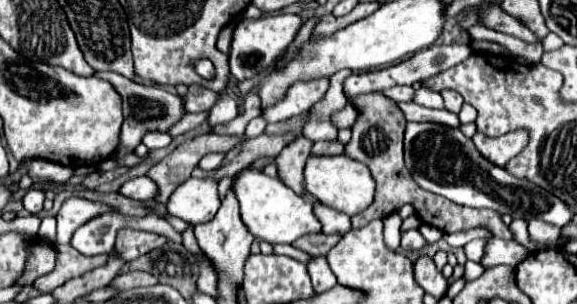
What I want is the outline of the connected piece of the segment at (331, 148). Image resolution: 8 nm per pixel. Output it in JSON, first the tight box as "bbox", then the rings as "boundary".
{"bbox":[311,143,341,155],"boundary":[[[315,143],[311,155],[341,155],[341,143]]]}

